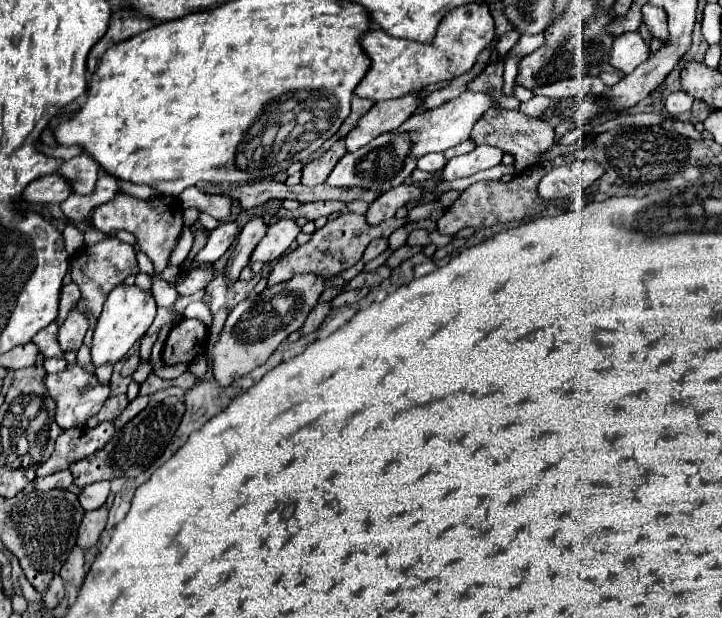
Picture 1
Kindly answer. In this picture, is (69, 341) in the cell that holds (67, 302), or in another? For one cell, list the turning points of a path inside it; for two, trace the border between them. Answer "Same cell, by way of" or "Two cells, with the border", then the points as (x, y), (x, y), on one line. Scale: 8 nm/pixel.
Two cells, with the border (59, 324), (62, 324), (66, 320), (66, 317), (68, 316), (70, 309), (73, 309), (75, 306), (77, 306)

